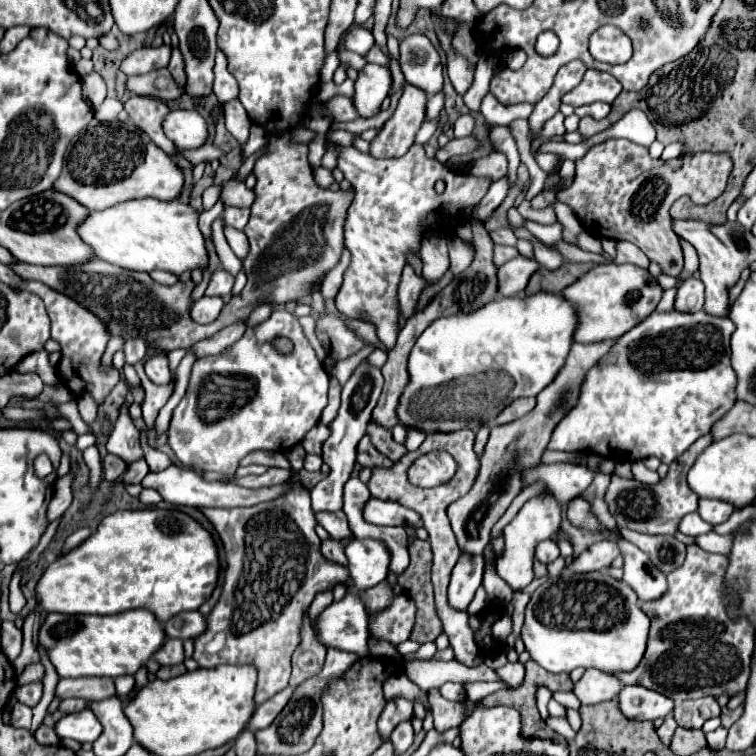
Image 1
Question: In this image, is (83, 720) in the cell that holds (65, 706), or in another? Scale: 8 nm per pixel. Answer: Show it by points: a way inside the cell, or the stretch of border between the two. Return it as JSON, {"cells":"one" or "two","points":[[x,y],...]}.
{"cells":"two","points":[[60,715],[69,715],[73,712],[83,711],[86,708]]}

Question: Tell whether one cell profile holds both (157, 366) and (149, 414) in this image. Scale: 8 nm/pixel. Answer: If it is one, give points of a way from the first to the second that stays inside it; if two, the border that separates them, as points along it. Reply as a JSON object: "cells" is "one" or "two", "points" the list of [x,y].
{"cells":"two","points":[[143,362],[145,376],[148,376],[148,379],[152,381],[152,383],[155,383],[156,385],[168,385],[173,380]]}

